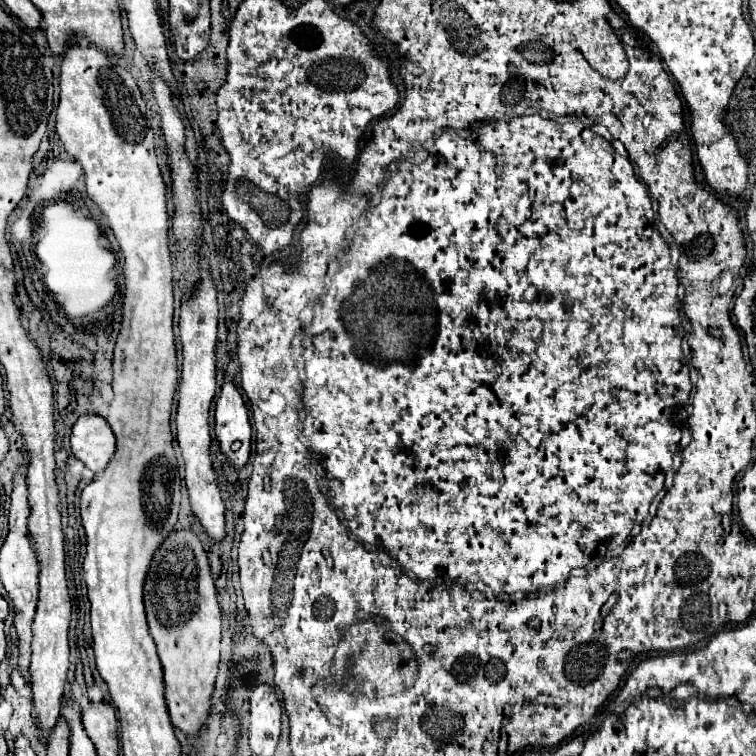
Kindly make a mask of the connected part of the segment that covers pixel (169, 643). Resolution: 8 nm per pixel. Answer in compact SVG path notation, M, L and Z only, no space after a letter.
M172 530L158 546L146 582L144 604L150 634L156 642L164 672L164 698L172 724L196 734L208 720L210 696L220 662L220 606L206 550L188 530Z

